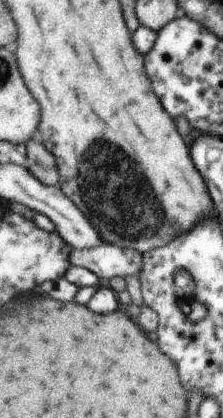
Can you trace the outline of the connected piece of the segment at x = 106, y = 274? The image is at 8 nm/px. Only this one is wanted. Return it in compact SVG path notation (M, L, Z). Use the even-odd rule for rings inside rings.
M102 242L93 248L72 249L70 265L92 272L100 284L105 284L115 277L124 279L126 276L138 275L141 254L130 248Z

